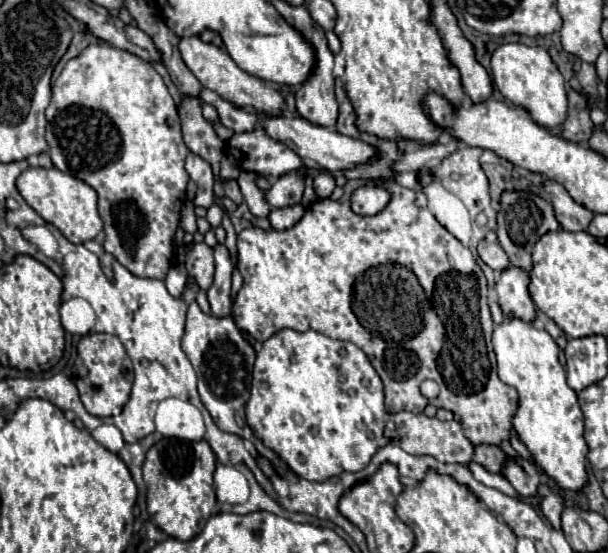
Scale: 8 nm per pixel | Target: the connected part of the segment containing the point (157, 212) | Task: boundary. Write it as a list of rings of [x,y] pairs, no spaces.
[[[106,43],[88,45],[78,57],[64,65],[60,77],[54,81],[46,119],[48,153],[54,167],[82,179],[98,193],[98,213],[104,221],[106,235],[104,251],[114,255],[114,259],[132,275],[164,281],[174,257],[172,241],[178,229],[180,209],[186,199],[186,183],[190,177],[184,169],[188,147],[182,139],[178,109],[162,77],[148,61],[128,51]]]

